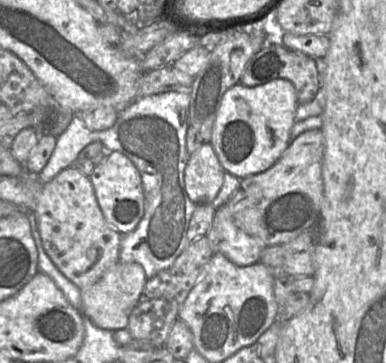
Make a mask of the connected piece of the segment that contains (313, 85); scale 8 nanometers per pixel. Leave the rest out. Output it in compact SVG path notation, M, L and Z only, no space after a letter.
M265 44L247 63L239 83L247 87L254 87L278 78L287 79L296 90L298 103L304 104L312 101L319 92L320 61L303 53L289 50L282 44Z

